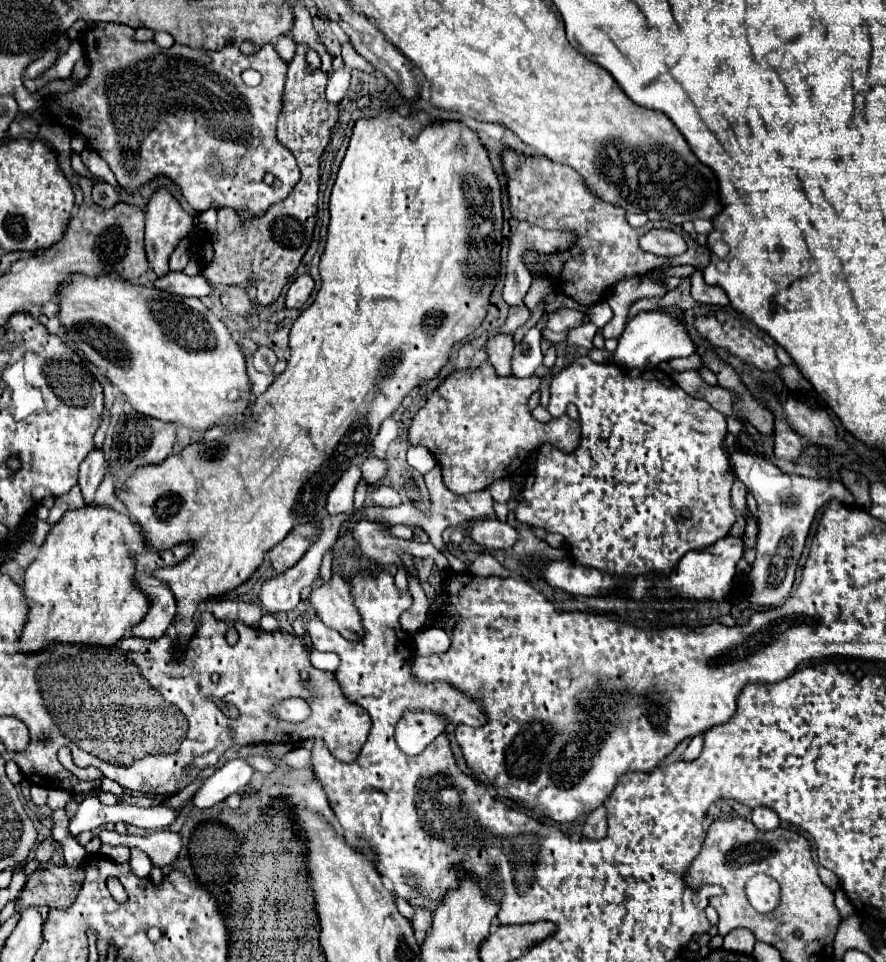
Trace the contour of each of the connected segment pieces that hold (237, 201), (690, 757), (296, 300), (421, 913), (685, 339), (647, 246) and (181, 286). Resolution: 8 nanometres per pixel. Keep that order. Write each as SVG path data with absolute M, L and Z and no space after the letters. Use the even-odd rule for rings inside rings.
M94 23L86 29L82 47L90 71L82 81L74 81L72 91L52 93L54 101L50 105L56 105L56 109L62 107L64 111L48 111L48 115L72 133L78 131L86 147L94 149L108 163L118 185L126 189L126 193L136 193L136 189L150 183L154 177L168 177L180 187L184 199L196 213L210 207L232 207L248 221L254 215L264 215L268 207L288 197L300 181L296 159L276 139L276 119L280 115L280 97L288 63L278 57L274 45L268 43L254 55L240 53L232 43L222 51L200 51L178 43L170 49L162 49L154 41L134 41L134 31L126 25ZM244 69L262 73L262 85L244 85L240 77Z
M696 735L696 737L692 737L692 741L690 741L690 745L688 745L688 749L684 751L684 761L694 761L698 755L700 755L700 751L702 751L702 743L704 743L704 737L702 735Z
M300 275L286 293L286 307L302 307L314 289L314 279L310 275Z
M416 909L416 917L412 921L412 927L420 935L426 935L428 929L432 927L432 911L430 909Z
M640 311L630 323L622 337L618 339L618 349L614 353L614 361L624 369L654 369L662 361L674 357L688 357L696 351L696 343L688 333L688 325L680 317L670 317L668 313L656 311Z
M650 229L640 239L640 247L662 257L674 257L686 251L686 241L680 233L674 233L670 229Z
M168 273L166 277L154 279L152 285L160 291L168 291L168 293L180 295L180 297L206 297L212 291L206 277L202 277L202 275L188 277L184 273Z

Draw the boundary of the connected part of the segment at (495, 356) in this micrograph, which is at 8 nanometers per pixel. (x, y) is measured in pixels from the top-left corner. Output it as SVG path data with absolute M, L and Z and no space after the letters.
M496 333L496 335L488 337L484 349L486 349L488 361L494 365L496 373L500 373L502 377L512 375L512 369L510 369L510 357L514 351L512 333Z

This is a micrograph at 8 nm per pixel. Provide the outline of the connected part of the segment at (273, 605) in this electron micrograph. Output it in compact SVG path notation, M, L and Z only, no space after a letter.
M324 515L322 517L322 531L320 531L320 539L308 549L308 553L292 567L288 569L284 575L276 575L274 579L266 581L262 585L262 591L260 591L260 601L262 601L262 607L268 611L268 613L278 613L278 611L290 611L294 609L298 603L300 603L300 591L308 585L314 583L314 579L318 577L318 569L320 569L320 561L322 561L322 555L336 543L338 539L338 529L342 525L346 517L344 515Z

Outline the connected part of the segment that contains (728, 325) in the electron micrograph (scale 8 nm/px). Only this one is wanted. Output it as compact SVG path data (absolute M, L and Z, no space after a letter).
M696 317L694 319L696 331L708 339L714 347L722 347L740 361L760 369L760 371L774 371L780 367L776 351L768 345L762 337L754 335L746 329L738 319L718 323L716 317Z

